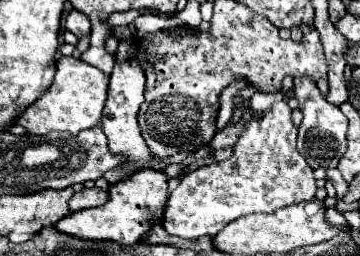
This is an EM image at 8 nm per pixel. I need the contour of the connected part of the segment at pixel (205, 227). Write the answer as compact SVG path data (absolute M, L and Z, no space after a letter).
M276 101L260 117L250 117L246 121L244 133L240 133L234 145L234 151L232 151L234 155L230 159L220 163L210 163L206 167L192 171L172 191L162 217L164 229L170 235L178 235L184 239L196 239L202 235L214 237L220 229L224 229L224 225L228 225L238 217L244 217L250 213L274 213L280 207L314 199L314 193L318 189L316 179L312 175L310 165L306 165L304 157L300 157L296 149L296 135L298 135L298 129L292 123L292 109L288 107L286 101Z

